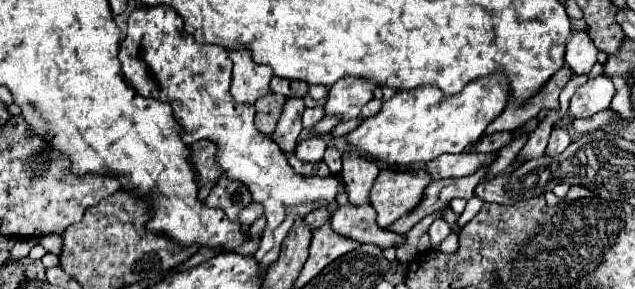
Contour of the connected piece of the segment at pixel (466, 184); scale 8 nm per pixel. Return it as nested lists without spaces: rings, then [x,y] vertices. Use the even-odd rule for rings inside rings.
[[[486,167],[478,169],[474,175],[466,175],[460,179],[438,179],[432,181],[426,191],[424,191],[424,199],[422,203],[408,215],[404,215],[402,219],[398,219],[398,223],[394,223],[390,227],[390,231],[394,233],[408,233],[422,217],[434,213],[436,209],[448,205],[454,197],[464,197],[470,199],[474,195],[474,187],[484,179],[486,175]]]

